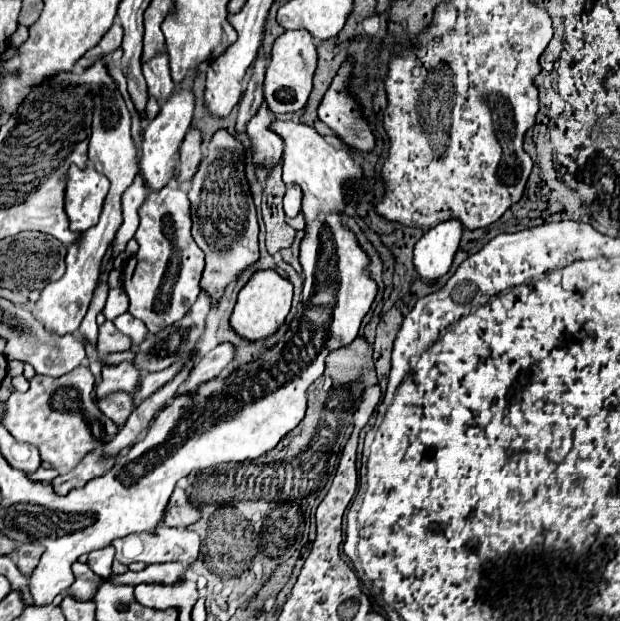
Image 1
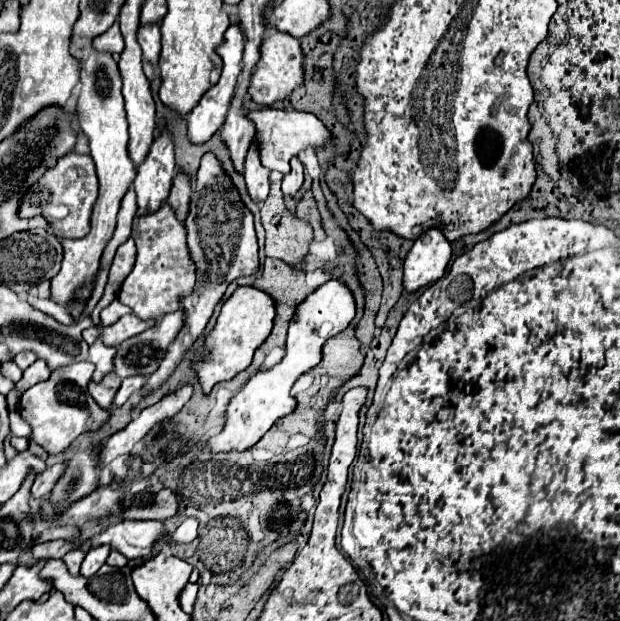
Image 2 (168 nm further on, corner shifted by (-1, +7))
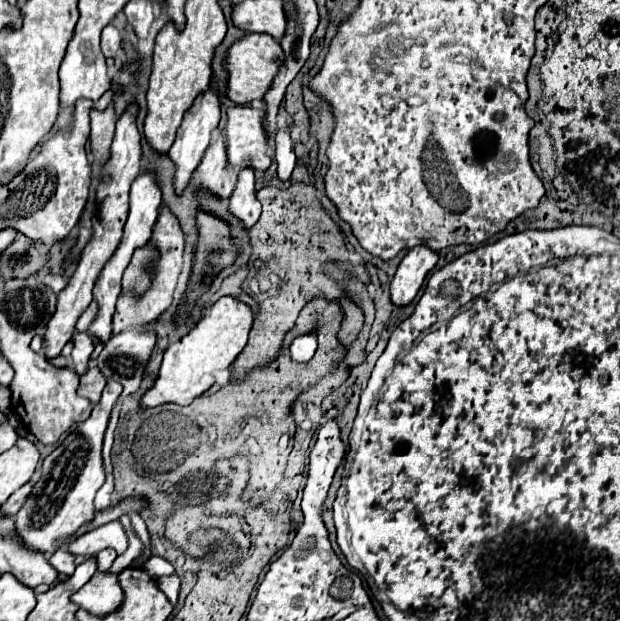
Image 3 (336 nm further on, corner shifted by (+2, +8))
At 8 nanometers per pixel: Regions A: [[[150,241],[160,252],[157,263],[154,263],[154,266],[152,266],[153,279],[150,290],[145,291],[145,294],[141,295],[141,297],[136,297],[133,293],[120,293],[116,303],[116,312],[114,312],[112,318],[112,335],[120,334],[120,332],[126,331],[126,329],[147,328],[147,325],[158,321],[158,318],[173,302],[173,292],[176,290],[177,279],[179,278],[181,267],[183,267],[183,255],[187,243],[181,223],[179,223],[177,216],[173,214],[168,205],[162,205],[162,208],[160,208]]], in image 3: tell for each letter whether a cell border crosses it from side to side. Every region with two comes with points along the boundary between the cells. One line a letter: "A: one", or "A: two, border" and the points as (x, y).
A: one

